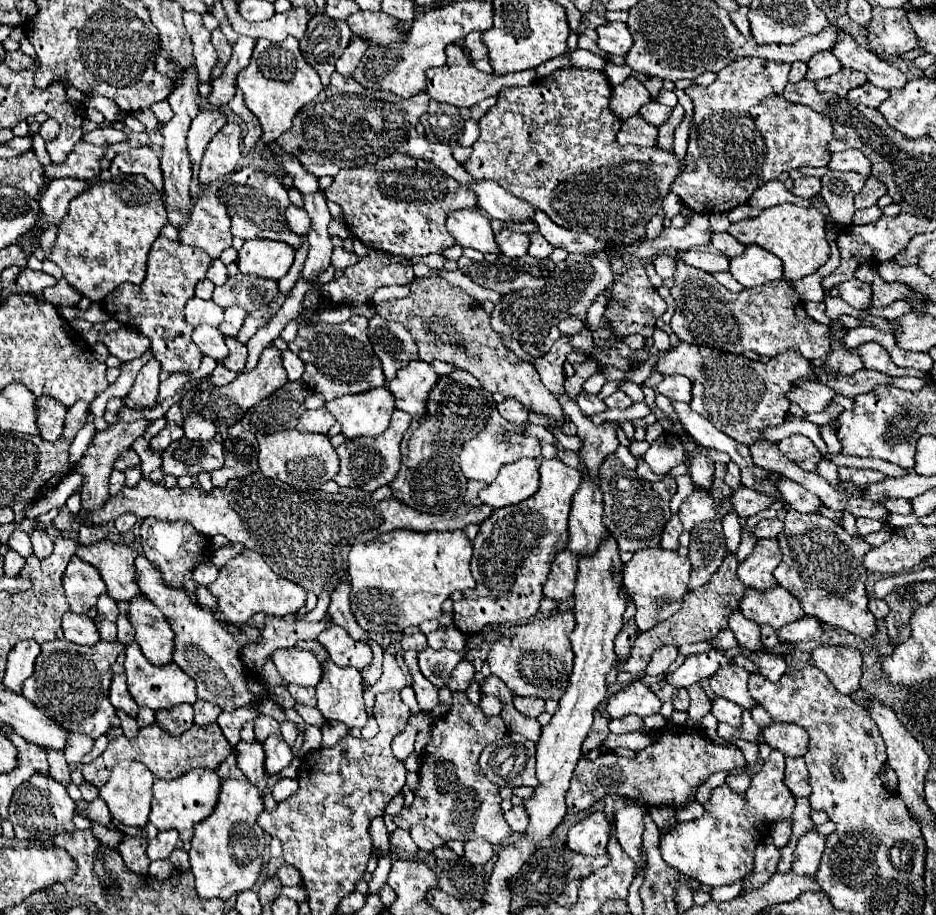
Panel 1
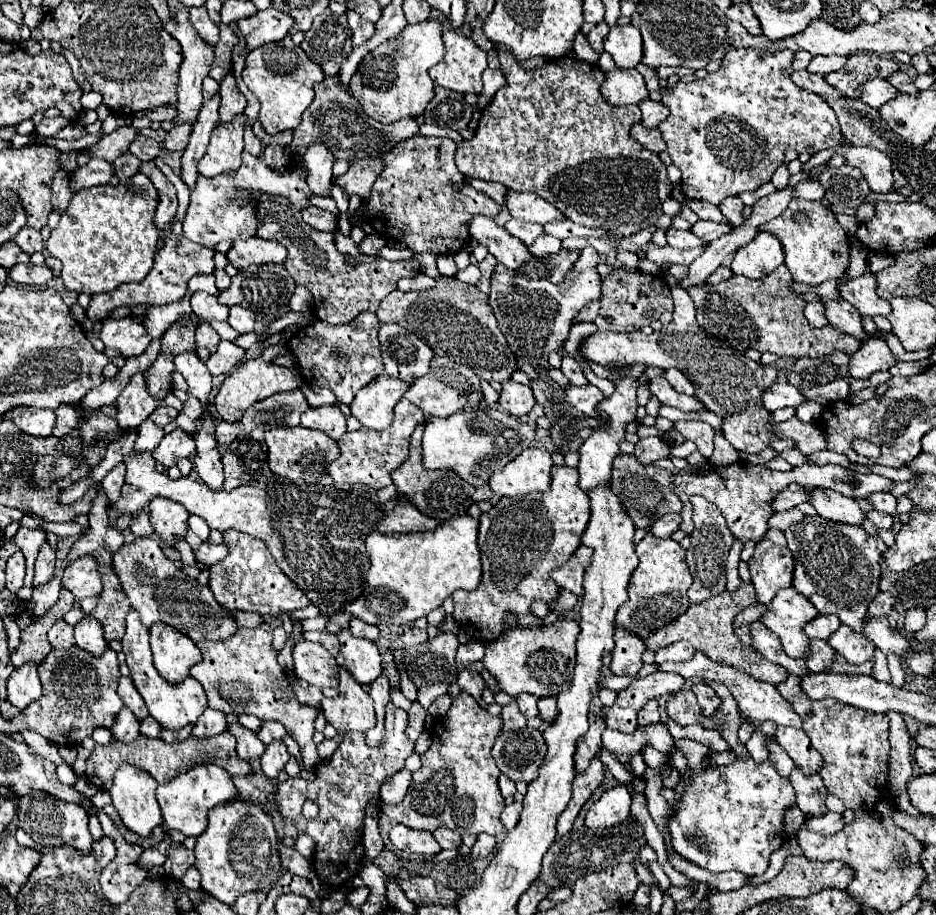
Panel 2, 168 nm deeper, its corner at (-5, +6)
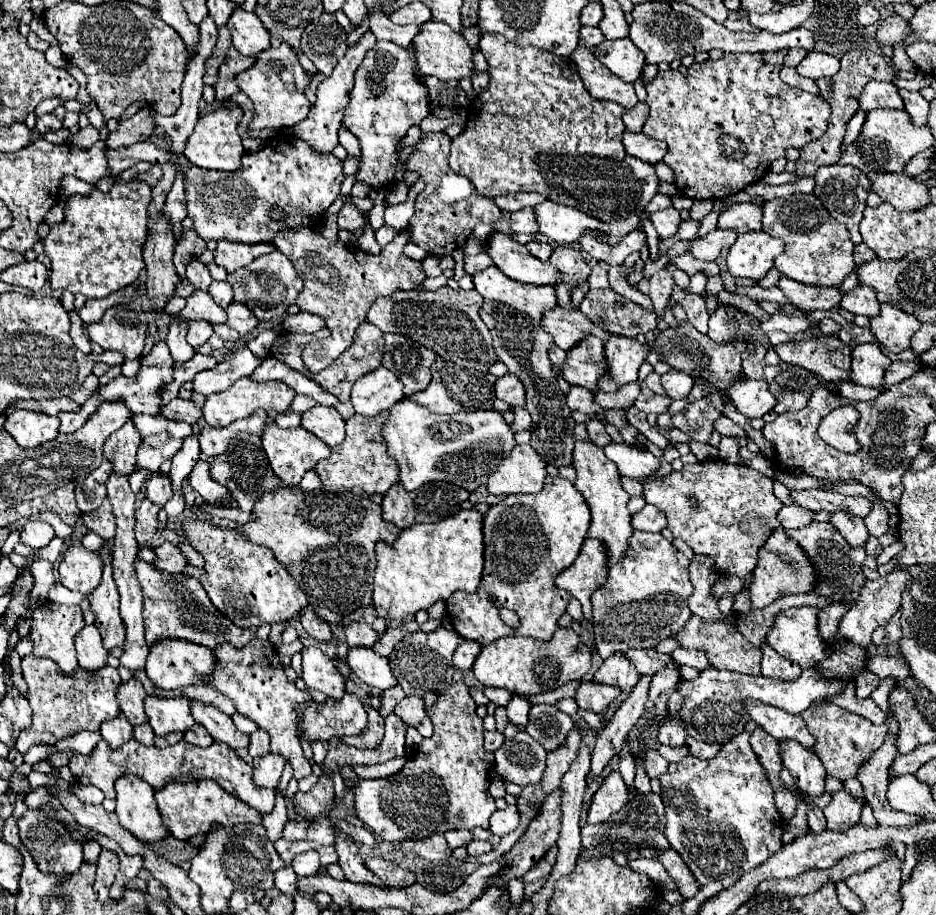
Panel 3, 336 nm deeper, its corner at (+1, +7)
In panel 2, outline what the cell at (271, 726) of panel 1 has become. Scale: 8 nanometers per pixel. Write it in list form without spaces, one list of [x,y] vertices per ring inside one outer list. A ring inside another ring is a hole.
[[[266,721],[266,723],[262,723],[262,729],[258,731],[258,739],[260,739],[264,745],[270,745],[272,741],[282,739],[284,735],[286,735],[286,731],[284,731],[282,725],[278,725],[276,721]]]

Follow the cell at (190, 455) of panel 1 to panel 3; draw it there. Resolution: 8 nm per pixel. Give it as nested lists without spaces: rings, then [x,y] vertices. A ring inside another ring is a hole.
[[[160,432],[154,436],[146,436],[138,448],[136,460],[138,468],[146,468],[156,472],[164,460],[170,460],[182,448],[182,440],[170,436],[168,432]]]

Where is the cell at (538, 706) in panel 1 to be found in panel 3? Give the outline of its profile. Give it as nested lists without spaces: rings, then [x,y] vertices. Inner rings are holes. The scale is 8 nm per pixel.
[[[512,696],[510,702],[508,702],[508,706],[506,706],[506,710],[508,710],[510,722],[514,722],[516,726],[526,728],[526,722],[528,722],[528,710],[530,710],[530,704],[528,704],[526,698]]]

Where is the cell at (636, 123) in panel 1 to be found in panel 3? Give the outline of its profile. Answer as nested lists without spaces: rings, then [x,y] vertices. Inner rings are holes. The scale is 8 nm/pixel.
[[[626,130],[622,136],[622,142],[630,156],[636,156],[648,164],[662,162],[664,154],[666,154],[666,144],[660,140],[654,140],[650,136],[644,136],[644,132],[634,134],[634,132]]]

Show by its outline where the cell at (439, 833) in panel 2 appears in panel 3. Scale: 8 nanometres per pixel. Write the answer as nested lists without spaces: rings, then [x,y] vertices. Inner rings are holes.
[[[450,830],[444,834],[450,850],[456,850],[458,846],[466,846],[470,840],[472,840],[472,834],[470,830]]]

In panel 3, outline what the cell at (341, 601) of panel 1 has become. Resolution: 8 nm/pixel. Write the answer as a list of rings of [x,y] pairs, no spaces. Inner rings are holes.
[[[352,622],[352,624],[344,626],[344,634],[346,634],[348,646],[372,648],[376,644],[376,640],[378,640],[378,634],[372,630],[372,626],[360,624],[360,622]]]

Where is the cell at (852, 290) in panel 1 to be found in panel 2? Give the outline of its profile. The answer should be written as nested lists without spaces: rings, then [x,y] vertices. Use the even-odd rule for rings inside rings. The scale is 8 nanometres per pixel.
[[[872,273],[840,283],[838,291],[850,305],[854,305],[860,311],[860,315],[876,317],[890,313],[890,303],[882,301],[876,295],[876,277]]]

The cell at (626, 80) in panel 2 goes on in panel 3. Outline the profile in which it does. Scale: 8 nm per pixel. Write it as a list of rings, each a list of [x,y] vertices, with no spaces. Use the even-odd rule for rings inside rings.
[[[578,46],[570,58],[576,62],[578,72],[584,78],[584,86],[594,98],[612,100],[624,108],[634,108],[634,104],[638,102],[634,94],[634,84],[624,82],[608,72],[608,68],[600,64],[600,60],[592,54],[588,46]]]

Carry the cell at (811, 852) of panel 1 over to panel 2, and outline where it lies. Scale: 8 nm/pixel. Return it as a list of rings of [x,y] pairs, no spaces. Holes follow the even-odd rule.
[[[826,813],[822,817],[808,819],[808,829],[814,833],[822,833],[822,835],[834,835],[834,833],[842,831],[844,825],[846,823],[844,823],[842,813]]]

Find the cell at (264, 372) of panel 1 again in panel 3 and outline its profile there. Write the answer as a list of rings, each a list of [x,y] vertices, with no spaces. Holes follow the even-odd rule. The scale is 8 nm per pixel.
[[[246,376],[246,378],[240,378],[236,380],[230,388],[226,388],[224,392],[218,392],[218,394],[212,394],[206,398],[204,402],[204,408],[202,408],[202,414],[204,414],[204,420],[206,424],[214,426],[214,428],[220,428],[220,426],[228,426],[240,418],[246,418],[250,416],[256,408],[264,408],[268,412],[284,412],[292,398],[294,398],[294,390],[290,386],[286,386],[284,382],[280,380],[268,380],[268,382],[256,382],[254,378]]]

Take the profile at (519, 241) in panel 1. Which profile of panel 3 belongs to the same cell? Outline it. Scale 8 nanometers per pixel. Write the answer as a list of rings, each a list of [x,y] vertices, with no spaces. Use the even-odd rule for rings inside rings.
[[[532,208],[518,210],[518,212],[514,212],[510,216],[510,230],[514,234],[536,234],[538,232],[538,224],[536,224]]]

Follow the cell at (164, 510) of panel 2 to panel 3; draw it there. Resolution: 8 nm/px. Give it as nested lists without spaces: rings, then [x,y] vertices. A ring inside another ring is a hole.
[[[154,472],[152,478],[146,482],[146,498],[154,502],[158,508],[164,508],[166,502],[172,498],[172,486],[166,476],[160,472]]]

